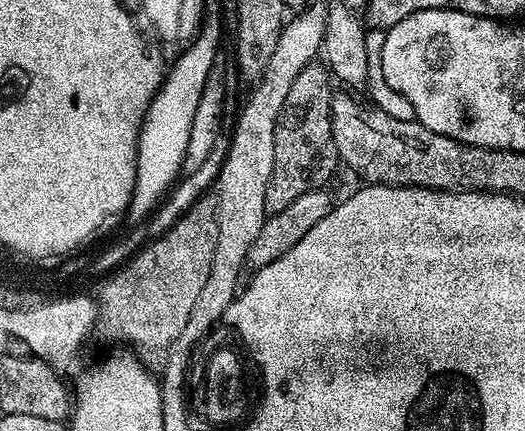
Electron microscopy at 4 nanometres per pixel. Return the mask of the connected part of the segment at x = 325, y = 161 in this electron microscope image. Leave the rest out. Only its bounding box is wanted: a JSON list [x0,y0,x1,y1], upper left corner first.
[265,64,338,215]

